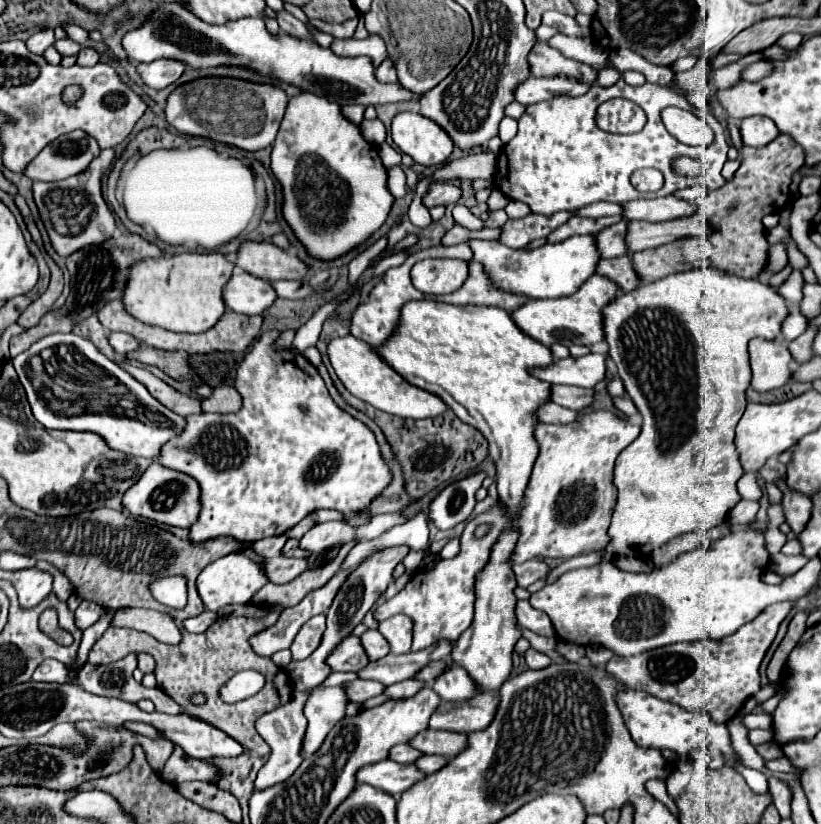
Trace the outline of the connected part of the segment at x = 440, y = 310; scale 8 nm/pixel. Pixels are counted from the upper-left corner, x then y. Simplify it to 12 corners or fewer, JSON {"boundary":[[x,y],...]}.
{"boundary":[[409,301],[377,353],[479,429],[507,517],[553,353],[499,307]]}

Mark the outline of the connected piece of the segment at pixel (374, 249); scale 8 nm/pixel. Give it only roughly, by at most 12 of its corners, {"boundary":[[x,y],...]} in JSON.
{"boundary":[[387,235],[353,257],[349,267],[351,283],[363,275],[371,259],[387,247]]}

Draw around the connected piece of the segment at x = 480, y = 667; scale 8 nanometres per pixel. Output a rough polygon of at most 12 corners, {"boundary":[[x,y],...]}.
{"boundary":[[505,529],[475,579],[475,619],[451,659],[497,691],[521,637]]}

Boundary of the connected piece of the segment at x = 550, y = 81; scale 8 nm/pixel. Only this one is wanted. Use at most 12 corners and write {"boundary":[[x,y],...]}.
{"boundary":[[529,77],[515,91],[521,105],[557,95],[583,95],[573,77]]}

